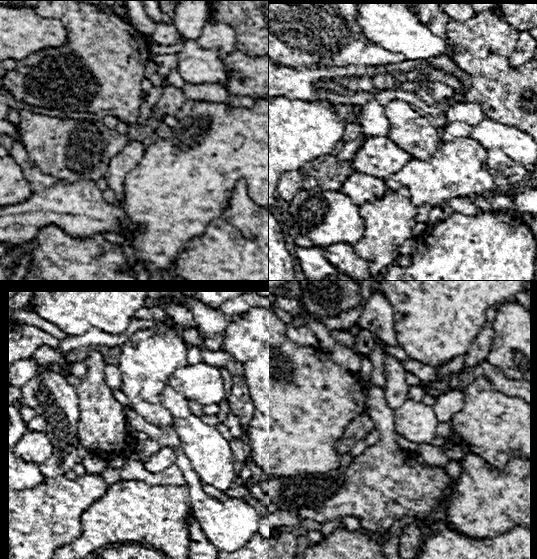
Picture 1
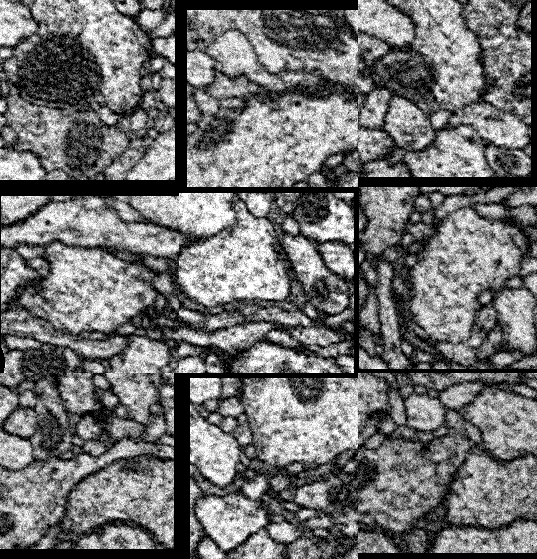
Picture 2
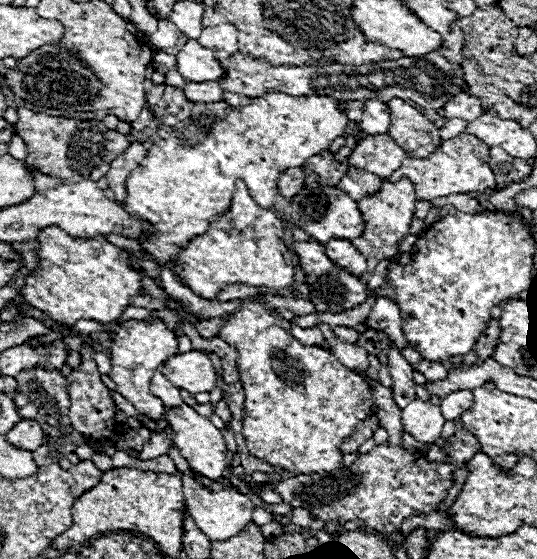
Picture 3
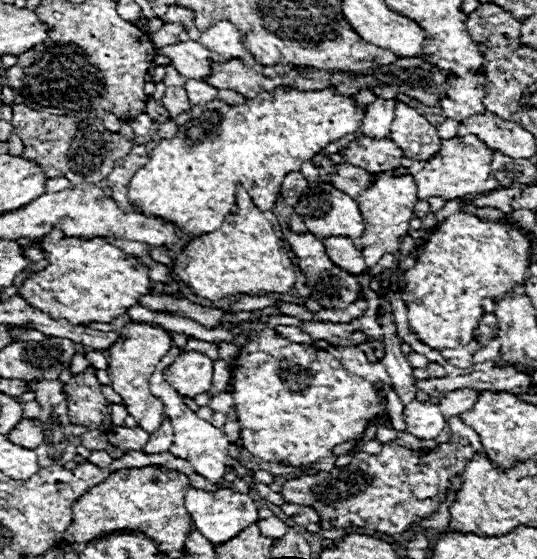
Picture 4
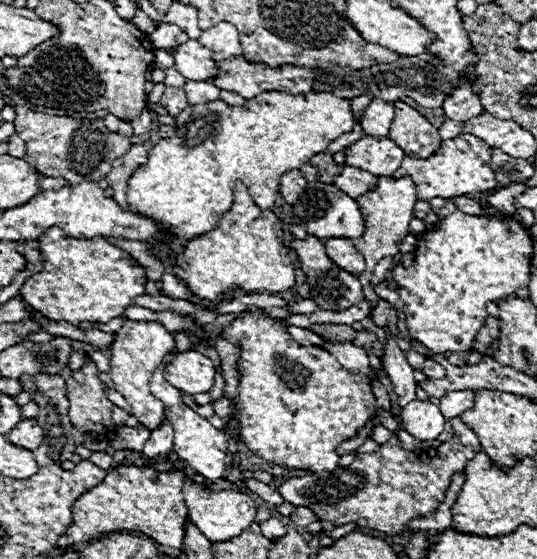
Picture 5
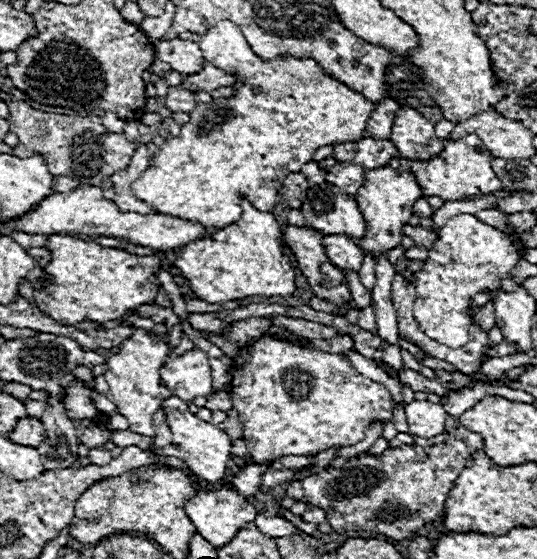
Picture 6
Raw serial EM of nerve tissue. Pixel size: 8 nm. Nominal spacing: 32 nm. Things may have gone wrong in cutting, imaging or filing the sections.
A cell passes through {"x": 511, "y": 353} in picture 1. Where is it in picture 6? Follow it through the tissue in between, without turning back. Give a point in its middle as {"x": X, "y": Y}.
{"x": 514, "y": 310}

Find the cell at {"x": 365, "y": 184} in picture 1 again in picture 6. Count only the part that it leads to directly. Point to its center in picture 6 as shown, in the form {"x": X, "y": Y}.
{"x": 348, "y": 177}

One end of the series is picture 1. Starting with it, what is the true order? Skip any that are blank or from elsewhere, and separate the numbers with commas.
1, 3, 5, 4, 2, 6

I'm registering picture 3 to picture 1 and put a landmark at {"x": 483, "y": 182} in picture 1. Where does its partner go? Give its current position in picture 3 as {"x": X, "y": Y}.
{"x": 483, "y": 178}

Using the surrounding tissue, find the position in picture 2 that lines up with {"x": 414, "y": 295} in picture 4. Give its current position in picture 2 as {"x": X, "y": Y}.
{"x": 415, "y": 290}

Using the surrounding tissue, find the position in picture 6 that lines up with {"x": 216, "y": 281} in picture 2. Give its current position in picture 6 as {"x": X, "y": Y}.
{"x": 221, "y": 275}

